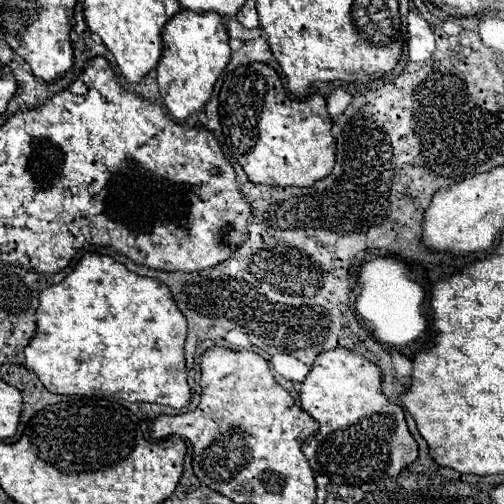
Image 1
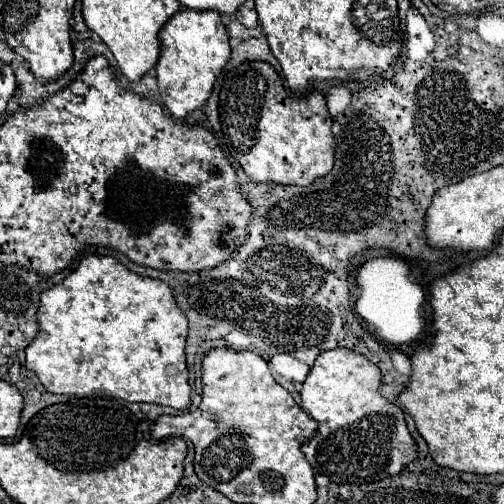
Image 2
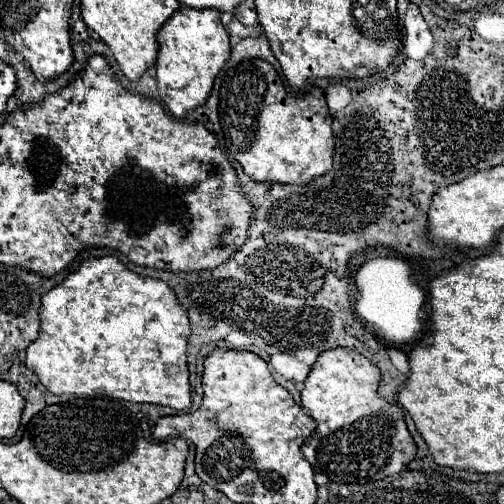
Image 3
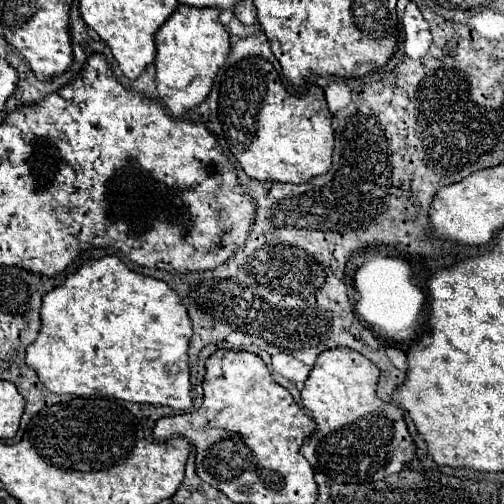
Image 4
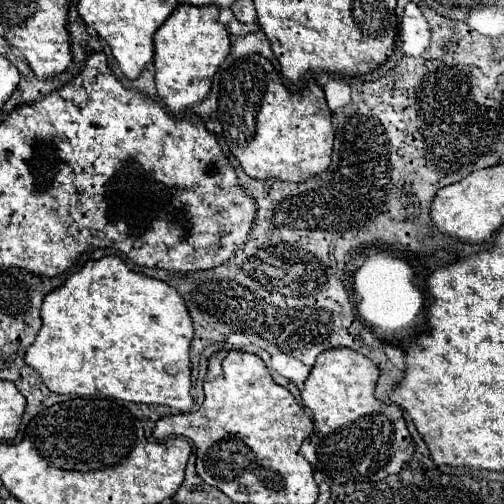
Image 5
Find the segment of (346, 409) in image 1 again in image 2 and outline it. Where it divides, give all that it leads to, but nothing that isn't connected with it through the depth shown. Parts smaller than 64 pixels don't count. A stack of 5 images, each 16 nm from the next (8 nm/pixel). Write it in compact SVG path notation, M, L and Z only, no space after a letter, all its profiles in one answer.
M334 348L322 352L316 358L308 378L304 380L300 392L302 408L318 422L318 430L332 432L324 434L324 440L320 440L316 448L318 452L316 462L332 466L330 470L324 468L324 472L328 472L328 478L336 484L364 484L364 480L382 480L398 474L406 464L410 464L416 458L416 442L406 428L402 408L382 398L378 388L380 388L380 368L362 354L356 354L354 350L348 348Z

